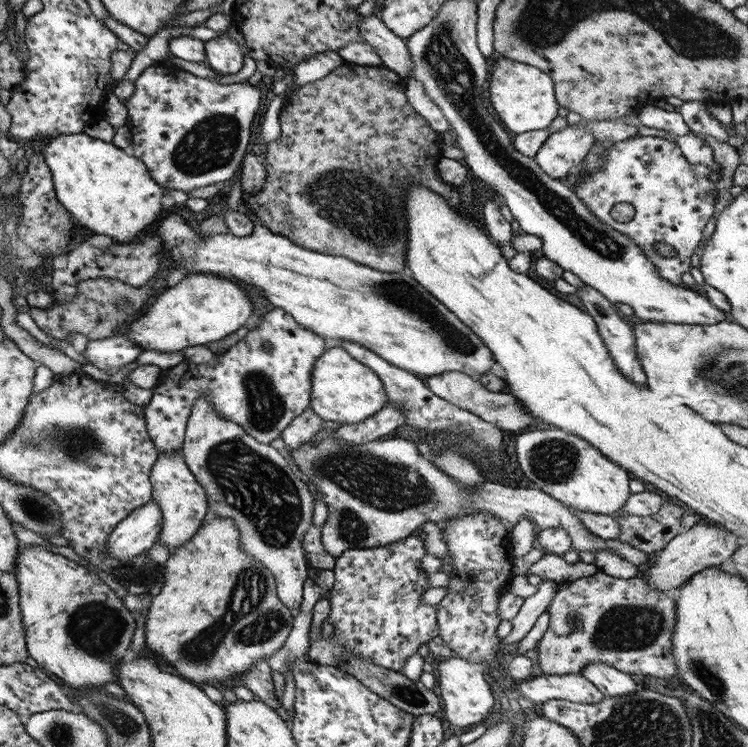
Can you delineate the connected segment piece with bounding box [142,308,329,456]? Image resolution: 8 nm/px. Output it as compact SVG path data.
M274 308L254 322L252 330L230 346L224 353L217 356L218 361L193 364L183 358L177 365L160 370L157 382L152 385L151 398L143 407L145 429L158 454L173 454L182 448L186 421L191 413L192 404L197 397L203 395L213 405L213 412L219 418L231 420L241 426L255 442L269 445L272 440L280 438L283 431L299 414L309 408L310 376L315 359L329 345L325 338L320 338L314 332L299 326L284 310Z

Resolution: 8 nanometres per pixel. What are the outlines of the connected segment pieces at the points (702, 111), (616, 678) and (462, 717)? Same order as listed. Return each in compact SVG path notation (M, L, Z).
M683 101L677 107L677 111L690 132L706 134L706 136L713 136L715 140L727 142L729 132L711 116L707 104L702 101Z
M599 661L587 663L580 670L580 675L593 684L603 697L625 696L641 688L629 675Z
M449 657L437 664L434 671L435 685L441 696L443 716L451 725L451 731L462 731L467 726L475 726L482 723L489 714L491 706L495 704L492 691L483 679L484 669L480 664L467 662L459 657Z

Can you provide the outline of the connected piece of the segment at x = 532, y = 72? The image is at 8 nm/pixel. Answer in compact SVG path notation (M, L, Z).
M500 56L487 82L491 108L495 110L500 124L516 135L545 129L557 116L559 105L554 97L554 84L546 73L537 68Z

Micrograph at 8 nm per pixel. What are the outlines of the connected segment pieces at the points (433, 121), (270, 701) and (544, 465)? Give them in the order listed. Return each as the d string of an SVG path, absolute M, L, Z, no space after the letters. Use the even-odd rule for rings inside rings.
M415 79L405 80L404 93L413 110L436 132L447 131L448 122L439 107L425 94L423 85Z
M268 657L255 661L244 673L237 675L235 685L245 687L253 693L255 698L263 701L269 708L275 709L281 703L281 699L275 697L271 682L271 669L268 665Z
M531 430L519 434L515 440L515 458L533 487L565 507L611 515L629 498L627 472L595 451L585 440L561 430Z

